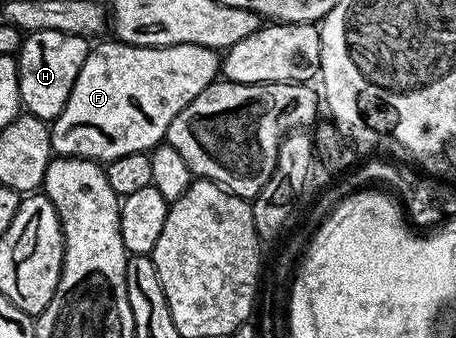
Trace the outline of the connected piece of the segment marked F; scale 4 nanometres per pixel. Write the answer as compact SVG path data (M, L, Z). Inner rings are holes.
M116 39L108 40L90 48L63 111L51 122L51 143L58 157L86 157L88 161L108 163L123 155L152 150L154 145L165 141L171 119L175 119L195 95L218 80L221 73L222 54L211 47L199 47L195 43L124 45Z

